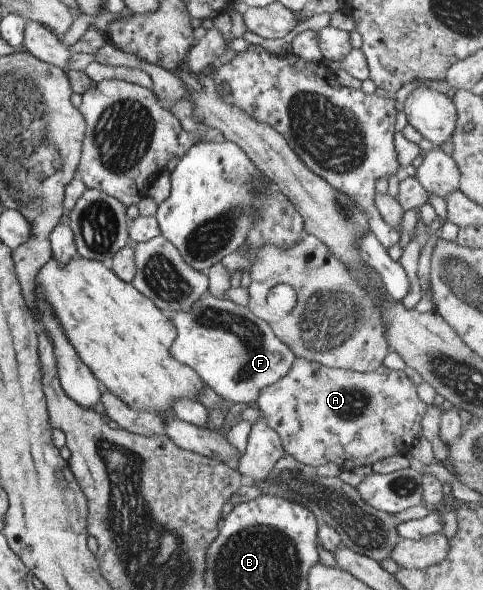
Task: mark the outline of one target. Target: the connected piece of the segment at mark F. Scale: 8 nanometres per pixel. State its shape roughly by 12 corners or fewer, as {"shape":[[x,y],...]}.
{"shape":[[208,292],[168,319],[169,355],[230,405],[295,359],[247,307]]}

